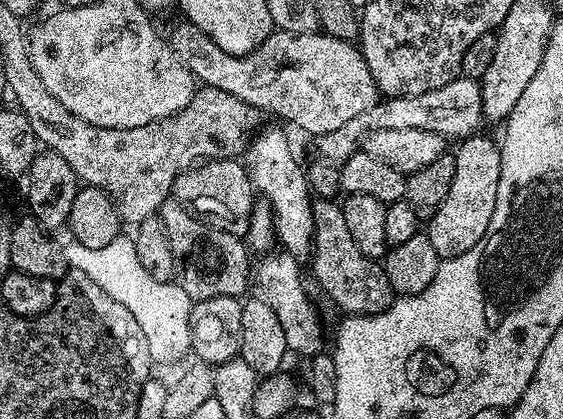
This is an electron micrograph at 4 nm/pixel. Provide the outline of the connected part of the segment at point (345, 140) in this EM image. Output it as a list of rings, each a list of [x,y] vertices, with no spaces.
[[[461,76],[450,84],[442,84],[442,88],[434,88],[434,92],[422,92],[422,96],[402,96],[377,101],[374,108],[362,112],[362,116],[354,116],[354,120],[338,128],[338,132],[319,135],[318,154],[319,157],[329,159],[333,163],[343,163],[345,158],[357,153],[358,143],[365,135],[373,130],[386,128],[424,128],[442,135],[446,140],[463,140],[477,133],[481,129],[480,122],[484,121],[479,81]]]

